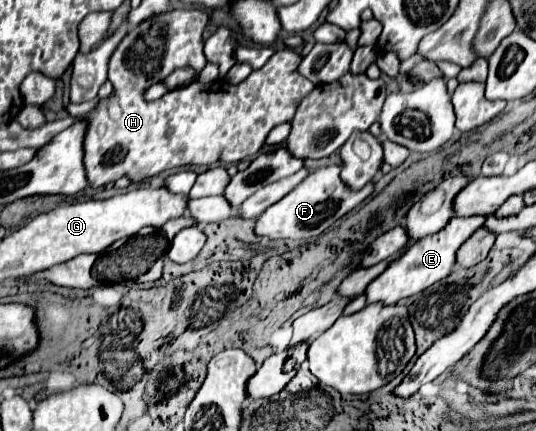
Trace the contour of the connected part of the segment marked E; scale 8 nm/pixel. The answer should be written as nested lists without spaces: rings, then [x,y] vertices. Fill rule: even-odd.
[[[455,216],[441,232],[431,234],[429,238],[421,238],[421,240],[409,244],[407,250],[405,250],[405,254],[397,262],[389,264],[387,270],[367,286],[367,290],[365,290],[367,304],[383,302],[383,304],[391,306],[391,304],[397,304],[403,298],[409,298],[413,294],[419,294],[419,292],[427,290],[435,282],[447,278],[451,274],[451,270],[453,270],[455,254],[457,254],[459,246],[475,230],[479,230],[483,224],[485,224],[485,216],[469,216],[469,218]]]

